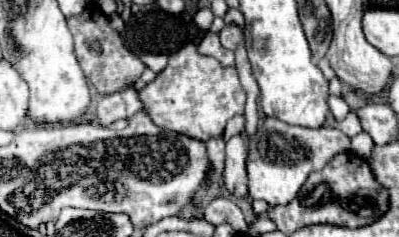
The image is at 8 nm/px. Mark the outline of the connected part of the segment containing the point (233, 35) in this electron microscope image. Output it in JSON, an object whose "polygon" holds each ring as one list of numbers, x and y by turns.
{"polygon":[[227,24,221,32,219,32,219,36,221,36,221,44,227,48,227,50,235,50,235,46,241,42,241,38,243,38,243,32,237,28,237,26,233,26,233,24]]}

